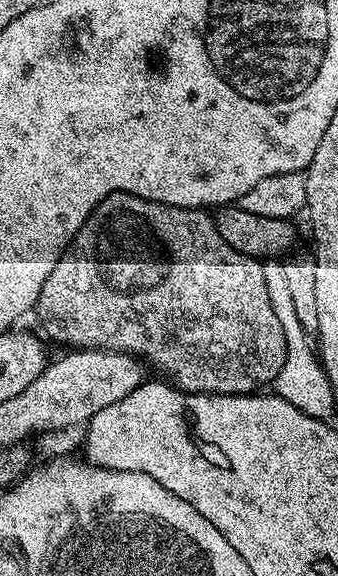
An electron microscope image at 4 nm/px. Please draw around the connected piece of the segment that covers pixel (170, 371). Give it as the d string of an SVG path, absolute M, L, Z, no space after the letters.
M115 192L107 196L75 231L75 237L63 251L63 257L57 262L57 266L53 266L53 274L49 274L49 278L45 278L45 286L41 286L41 294L33 312L34 315L39 315L39 324L44 332L42 335L48 341L51 339L59 344L71 344L67 346L75 350L124 352L148 365L151 363L157 371L164 372L168 376L164 377L180 392L197 392L200 396L249 396L266 389L263 387L274 382L285 363L286 342L285 332L281 330L280 321L273 314L272 303L269 302L263 265L256 257L241 254L233 250L233 246L226 244L221 234L217 234L212 217L207 215L206 211L197 208L158 204L128 192Z

